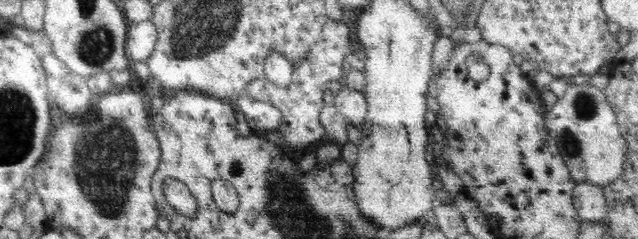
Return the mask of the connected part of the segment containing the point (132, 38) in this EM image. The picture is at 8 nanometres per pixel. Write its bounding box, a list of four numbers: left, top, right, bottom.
[126,20,157,61]

